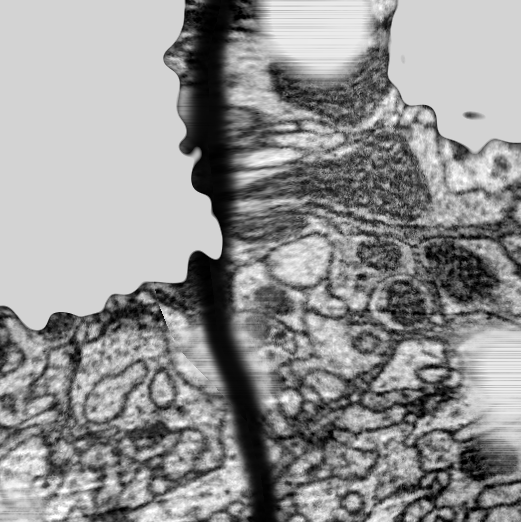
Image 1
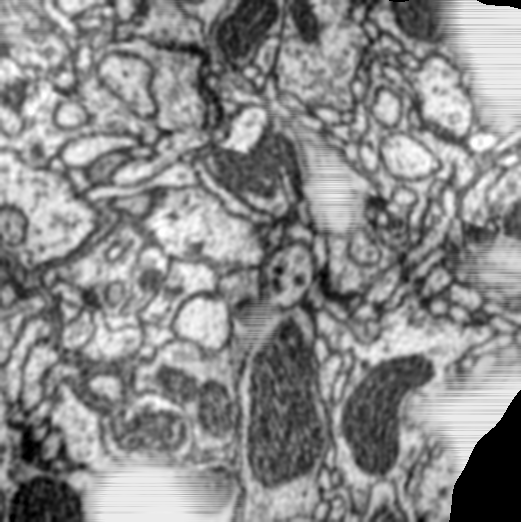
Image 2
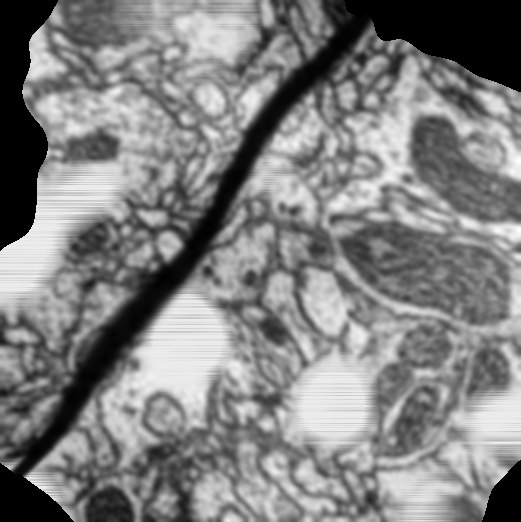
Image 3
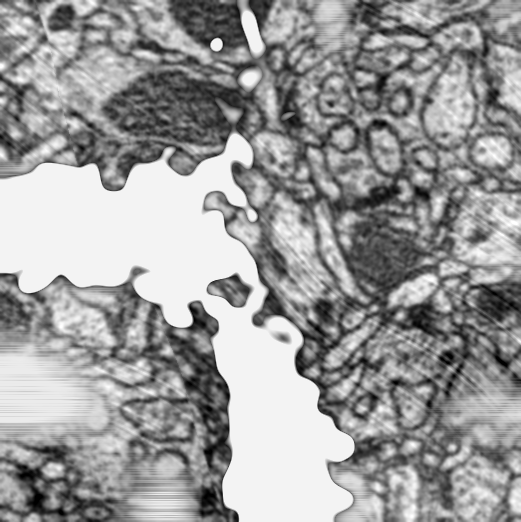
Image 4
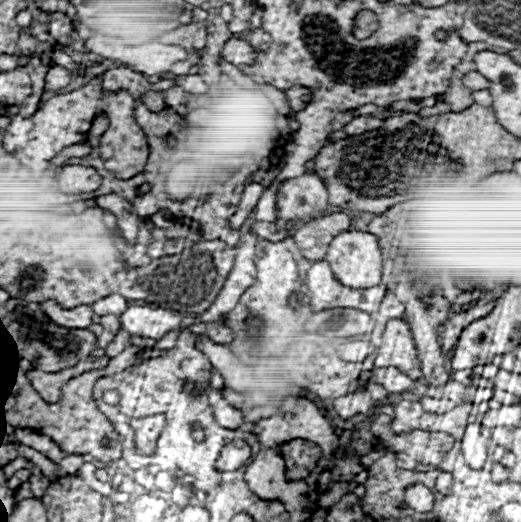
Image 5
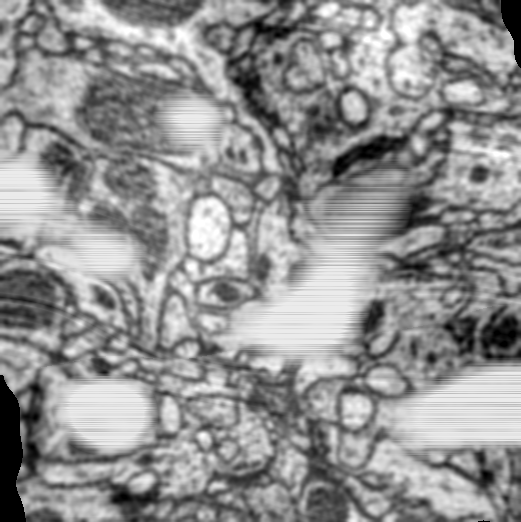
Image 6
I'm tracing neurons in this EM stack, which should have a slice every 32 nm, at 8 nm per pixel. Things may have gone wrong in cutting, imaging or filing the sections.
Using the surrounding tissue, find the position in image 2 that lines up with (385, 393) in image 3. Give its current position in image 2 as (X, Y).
(171, 383)

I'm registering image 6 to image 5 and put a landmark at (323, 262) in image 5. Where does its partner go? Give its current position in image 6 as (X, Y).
(234, 226)

